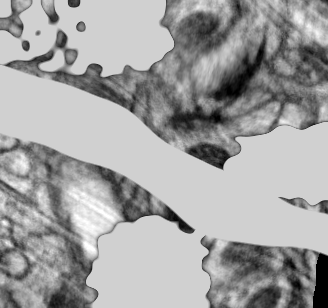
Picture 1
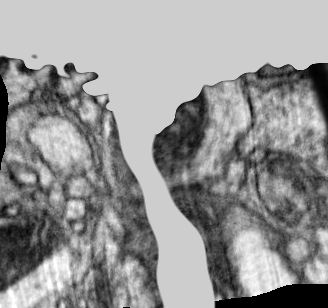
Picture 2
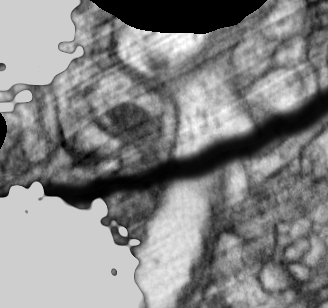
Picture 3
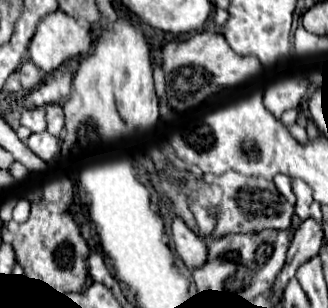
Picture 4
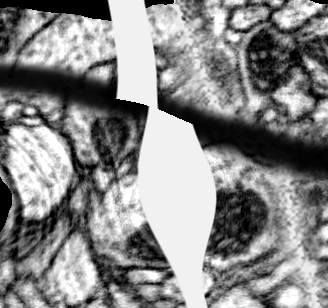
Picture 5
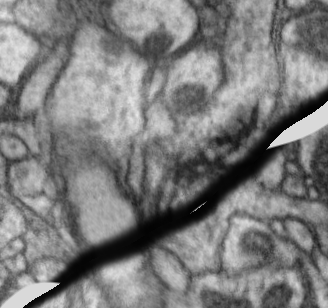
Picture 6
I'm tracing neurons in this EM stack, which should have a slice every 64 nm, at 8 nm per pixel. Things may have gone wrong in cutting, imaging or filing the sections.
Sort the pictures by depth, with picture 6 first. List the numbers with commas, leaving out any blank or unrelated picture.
6, 1, 3, 4, 5, 2

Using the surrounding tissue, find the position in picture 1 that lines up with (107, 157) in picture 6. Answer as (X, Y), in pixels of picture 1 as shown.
(115, 91)

